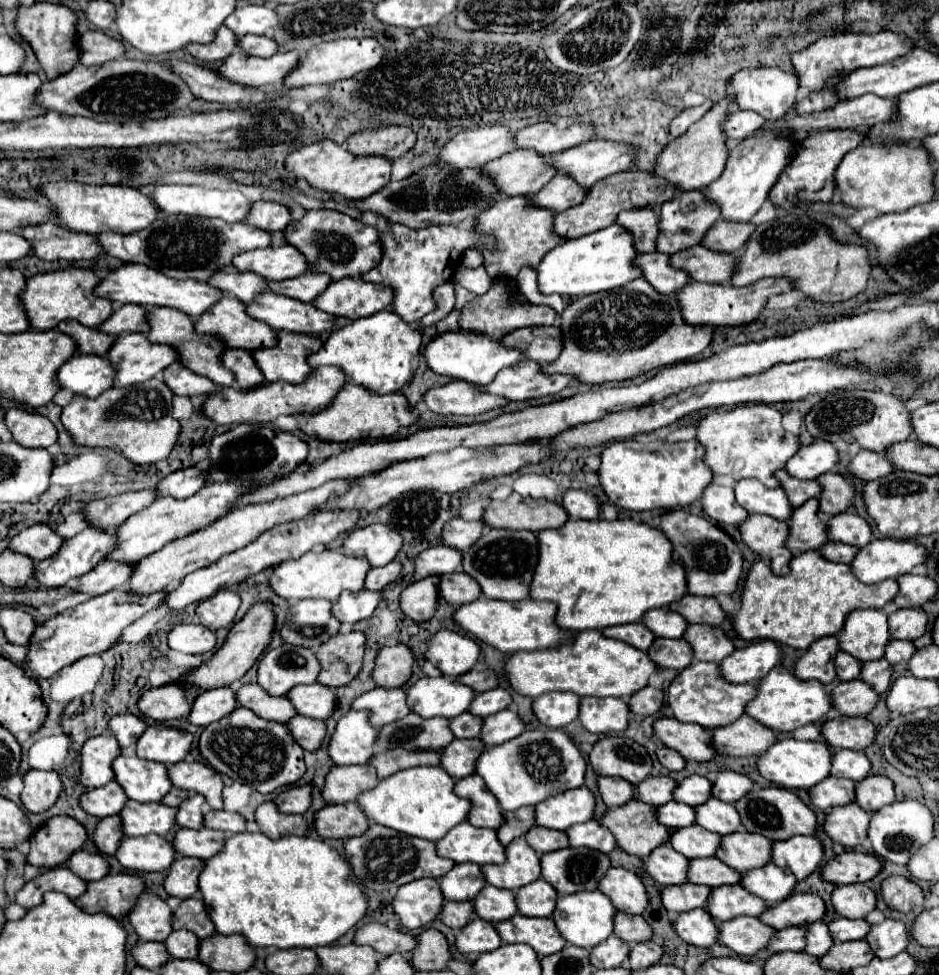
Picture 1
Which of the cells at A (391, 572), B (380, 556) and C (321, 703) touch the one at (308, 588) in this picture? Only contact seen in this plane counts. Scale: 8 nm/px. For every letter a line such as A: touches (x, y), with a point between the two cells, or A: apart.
A: touches (366, 577)
B: touches (356, 556)
C: apart

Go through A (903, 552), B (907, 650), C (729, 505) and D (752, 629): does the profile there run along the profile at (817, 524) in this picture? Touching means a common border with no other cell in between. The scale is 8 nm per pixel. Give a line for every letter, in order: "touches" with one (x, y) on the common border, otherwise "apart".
A: apart
B: apart
C: apart
D: touches (806, 551)

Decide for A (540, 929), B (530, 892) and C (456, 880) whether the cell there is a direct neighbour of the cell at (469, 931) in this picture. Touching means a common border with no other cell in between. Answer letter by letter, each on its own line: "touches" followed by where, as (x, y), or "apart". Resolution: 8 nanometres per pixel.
A: touches (498, 934)
B: apart
C: apart

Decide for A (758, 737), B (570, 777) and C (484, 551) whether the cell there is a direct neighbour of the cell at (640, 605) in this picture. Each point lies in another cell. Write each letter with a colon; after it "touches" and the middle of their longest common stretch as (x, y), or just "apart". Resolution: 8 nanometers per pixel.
A: apart
B: apart
C: touches (536, 565)

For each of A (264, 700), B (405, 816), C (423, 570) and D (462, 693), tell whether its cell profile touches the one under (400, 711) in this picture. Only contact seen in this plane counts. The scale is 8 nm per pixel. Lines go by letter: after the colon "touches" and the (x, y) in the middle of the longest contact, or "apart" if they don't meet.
A: apart
B: apart
C: apart
D: touches (407, 702)

